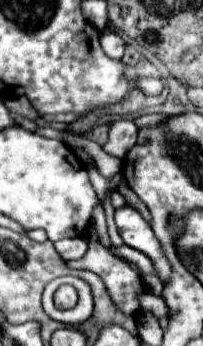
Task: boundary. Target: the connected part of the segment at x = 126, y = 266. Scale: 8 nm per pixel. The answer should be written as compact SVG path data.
M90 243L86 255L78 261L68 261L68 267L96 273L104 281L118 309L122 309L126 315L134 315L138 311L140 305L136 299L136 293L142 291L144 287L142 287L140 275L136 273L130 261L114 257L100 243Z

